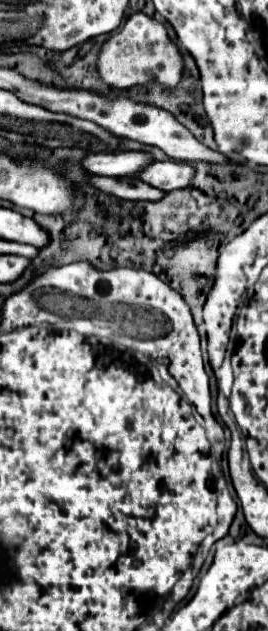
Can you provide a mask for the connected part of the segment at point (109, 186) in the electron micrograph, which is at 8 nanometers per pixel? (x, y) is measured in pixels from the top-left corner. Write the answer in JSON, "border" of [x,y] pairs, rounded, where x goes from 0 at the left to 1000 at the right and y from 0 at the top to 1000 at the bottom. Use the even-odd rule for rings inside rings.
{"border":[[[340,276],[325,285],[369,304],[451,314],[451,317],[489,317],[489,320],[593,317],[616,307],[616,304],[601,304],[556,292],[534,292],[511,282],[407,282],[407,279],[347,279]]]}

